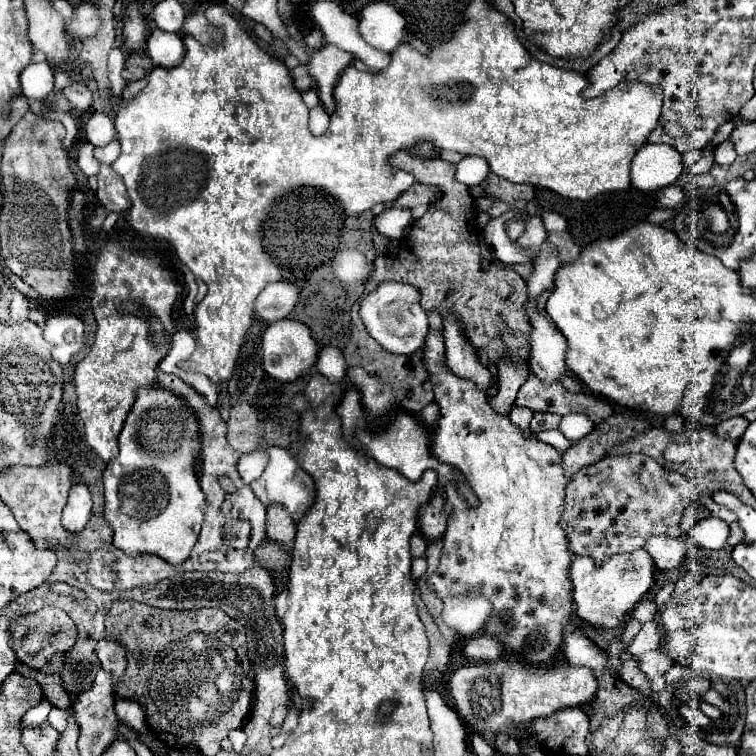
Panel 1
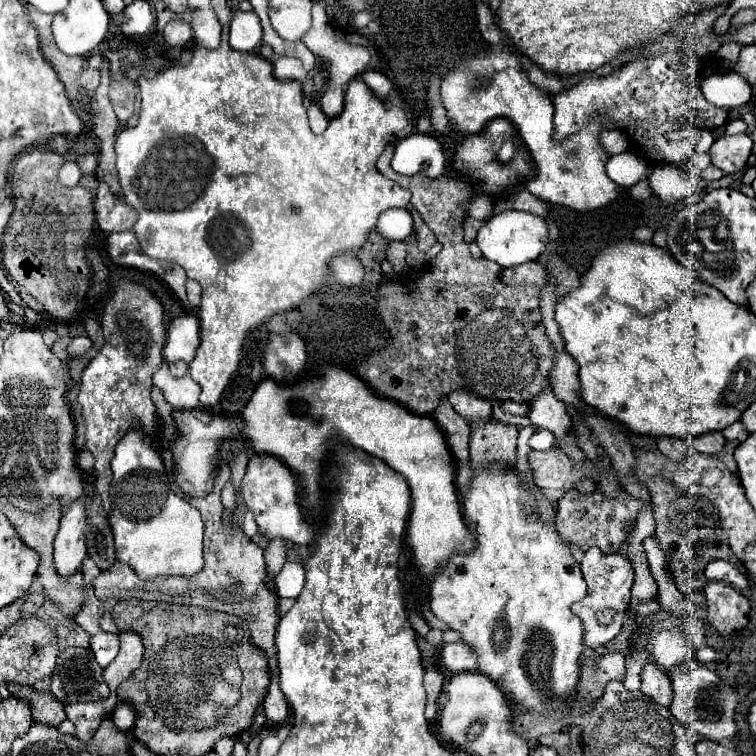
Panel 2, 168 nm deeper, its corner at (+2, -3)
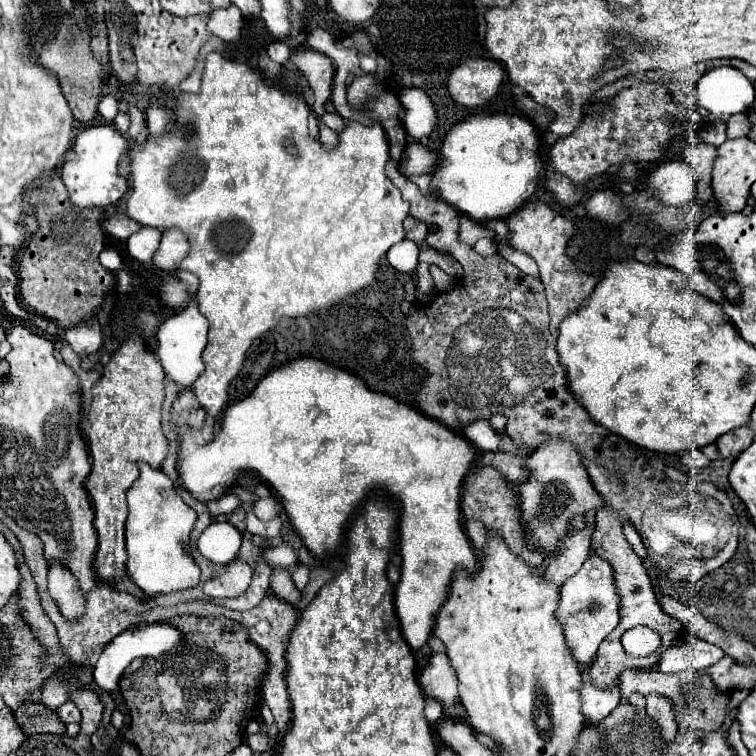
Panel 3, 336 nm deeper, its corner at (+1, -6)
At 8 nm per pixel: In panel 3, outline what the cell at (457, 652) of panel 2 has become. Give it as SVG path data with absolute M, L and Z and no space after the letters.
M445 652L433 654L429 660L429 666L423 670L421 688L427 696L439 700L443 708L453 706L459 702L457 696L457 674L449 662L449 656Z

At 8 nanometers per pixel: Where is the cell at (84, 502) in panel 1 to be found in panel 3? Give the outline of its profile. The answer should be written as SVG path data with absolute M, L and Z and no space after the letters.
M53 562L49 568L49 594L55 598L65 618L79 618L85 610L85 598L79 582L61 562Z

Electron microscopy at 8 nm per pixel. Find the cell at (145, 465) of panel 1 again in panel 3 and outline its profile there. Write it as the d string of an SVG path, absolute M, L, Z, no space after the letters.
M139 464L139 478L127 490L129 516L125 524L127 542L127 574L149 596L169 594L175 590L195 588L201 580L201 568L187 552L191 530L197 522L197 514L177 494L171 478L163 470L155 470L149 464Z

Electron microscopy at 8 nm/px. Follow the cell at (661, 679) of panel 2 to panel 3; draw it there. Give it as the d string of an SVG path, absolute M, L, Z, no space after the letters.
M649 694L649 696L645 696L645 700L647 700L647 714L661 726L663 738L667 742L671 742L677 734L677 722L673 716L673 706L661 694Z

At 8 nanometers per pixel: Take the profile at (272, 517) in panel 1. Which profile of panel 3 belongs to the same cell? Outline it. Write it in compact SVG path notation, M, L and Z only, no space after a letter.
M281 568L281 570L273 570L271 574L271 590L277 598L285 600L287 604L295 604L299 598L301 598L301 592L297 590L293 578L291 578L291 572Z

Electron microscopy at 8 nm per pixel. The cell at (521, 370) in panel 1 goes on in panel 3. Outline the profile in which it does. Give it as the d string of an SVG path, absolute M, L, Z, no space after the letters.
M475 464L475 468L469 472L469 476L463 482L463 502L461 502L461 508L463 508L465 520L469 520L469 518L481 520L487 530L499 532L505 538L505 542L509 544L509 548L519 558L529 562L531 566L539 566L539 564L545 562L543 550L527 546L525 528L523 528L521 520L519 520L519 512L521 512L519 496L513 490L513 484L509 480L505 480L497 468L493 468L489 464Z

